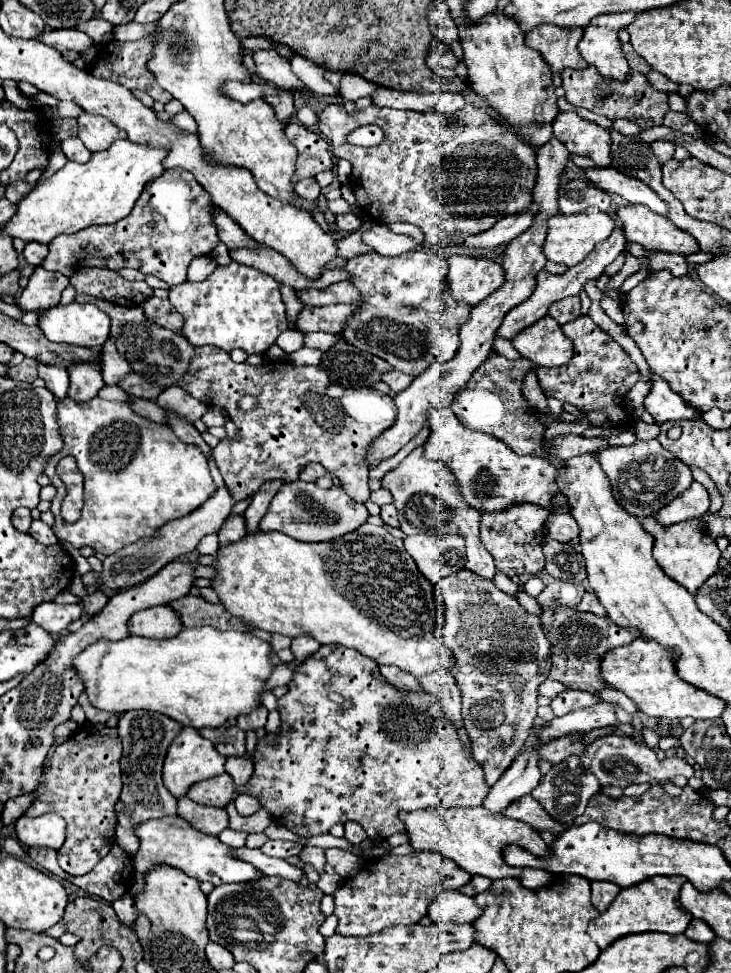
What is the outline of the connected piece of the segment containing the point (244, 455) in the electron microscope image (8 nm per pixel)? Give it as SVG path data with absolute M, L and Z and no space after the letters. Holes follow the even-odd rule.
M212 346L194 348L196 356L192 356L192 364L188 372L180 378L178 386L184 388L192 398L220 406L228 412L228 418L236 424L240 440L222 440L214 450L212 456L218 464L218 470L236 500L244 500L246 496L254 496L258 488L268 482L282 478L284 482L298 480L298 472L306 462L322 464L330 474L334 474L346 494L356 502L366 502L371 491L369 488L369 468L366 466L366 454L372 440L388 430L396 420L396 406L388 394L376 392L372 388L344 388L340 384L332 384L328 374L322 366L296 366L288 360L280 362L264 362L260 366L252 364L236 364L228 352ZM244 394L250 394L258 400L256 408L250 412L242 412L238 402Z

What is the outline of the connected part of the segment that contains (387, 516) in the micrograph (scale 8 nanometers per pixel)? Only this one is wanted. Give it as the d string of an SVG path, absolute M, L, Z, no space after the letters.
M386 504L386 506L382 506L380 516L382 516L384 524L388 524L388 526L392 526L392 528L398 528L398 516L396 516L396 508L394 508L394 504Z

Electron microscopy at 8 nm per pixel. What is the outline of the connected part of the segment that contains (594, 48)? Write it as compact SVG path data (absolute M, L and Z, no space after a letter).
M634 12L604 14L596 16L596 20L584 28L584 36L578 42L578 52L588 64L594 64L602 76L626 80L630 68L618 40L618 32L626 24L634 22L634 18Z

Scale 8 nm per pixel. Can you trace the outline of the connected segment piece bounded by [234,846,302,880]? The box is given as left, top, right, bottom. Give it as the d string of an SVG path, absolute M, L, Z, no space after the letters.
M242 846L242 848L234 850L234 856L252 864L256 870L260 870L266 876L280 876L280 878L288 878L288 880L300 880L302 878L300 868L288 864L286 860L270 858L262 850L250 850L250 848Z

